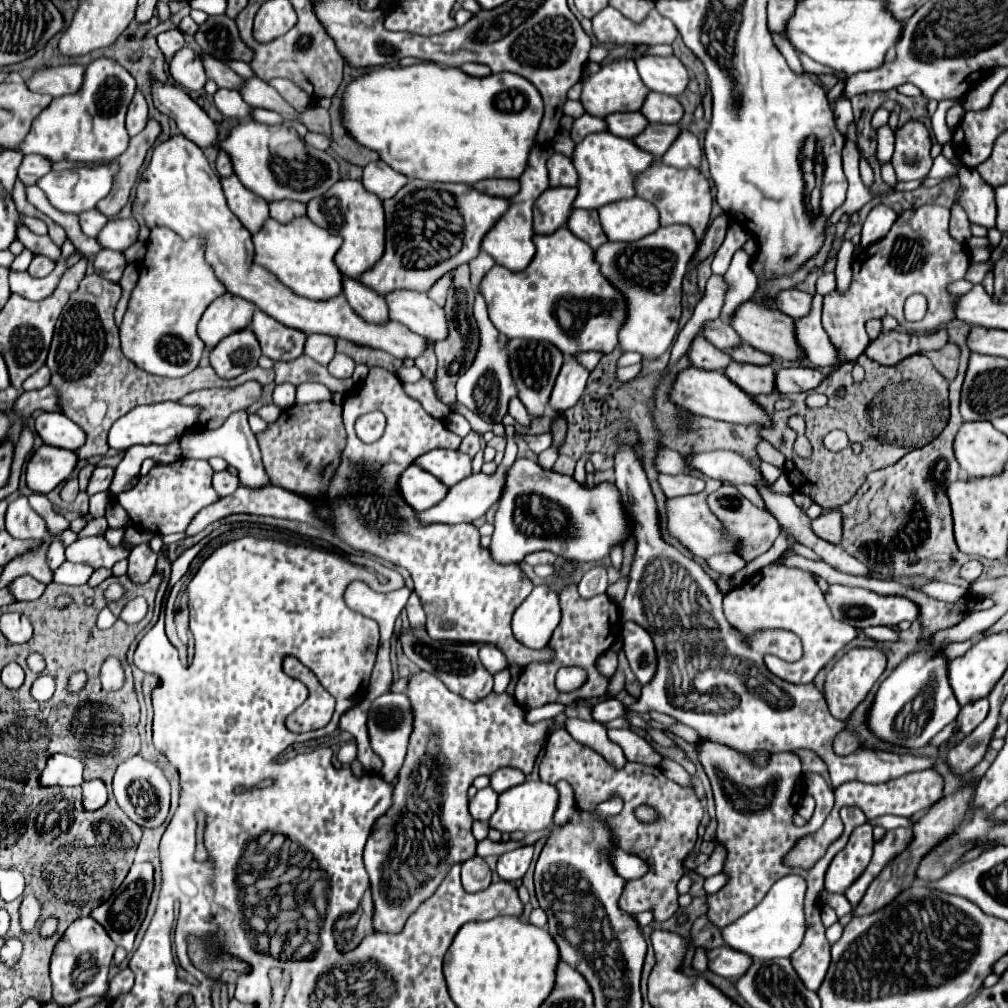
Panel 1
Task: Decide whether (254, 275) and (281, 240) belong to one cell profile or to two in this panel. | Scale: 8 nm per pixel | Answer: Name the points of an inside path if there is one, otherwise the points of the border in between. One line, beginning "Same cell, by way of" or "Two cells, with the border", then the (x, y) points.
Two cells, with the border (252, 235), (254, 248), (253, 262), (278, 276), (278, 279), (283, 284), (288, 285), (299, 296), (323, 301), (330, 300), (341, 294)

